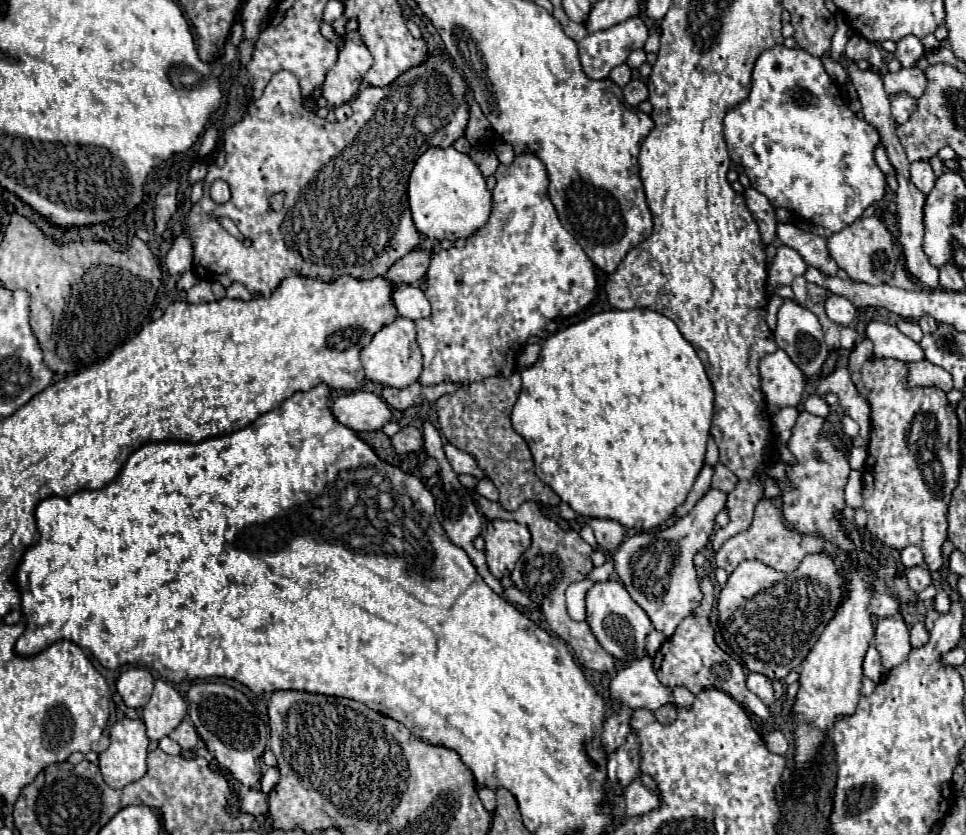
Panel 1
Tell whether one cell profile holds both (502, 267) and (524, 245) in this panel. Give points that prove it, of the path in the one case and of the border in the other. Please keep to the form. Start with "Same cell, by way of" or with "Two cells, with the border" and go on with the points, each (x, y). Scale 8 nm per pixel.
Same cell, by way of (508, 264)

